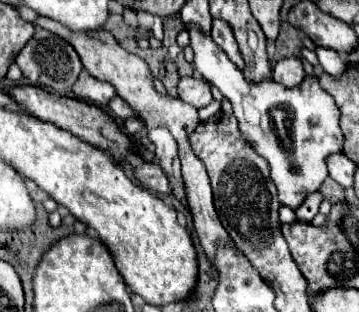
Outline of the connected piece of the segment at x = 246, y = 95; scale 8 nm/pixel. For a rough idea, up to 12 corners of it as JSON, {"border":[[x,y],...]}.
{"border":[[187,30],[195,70],[297,208],[343,148],[317,76],[249,84],[211,36]]}

